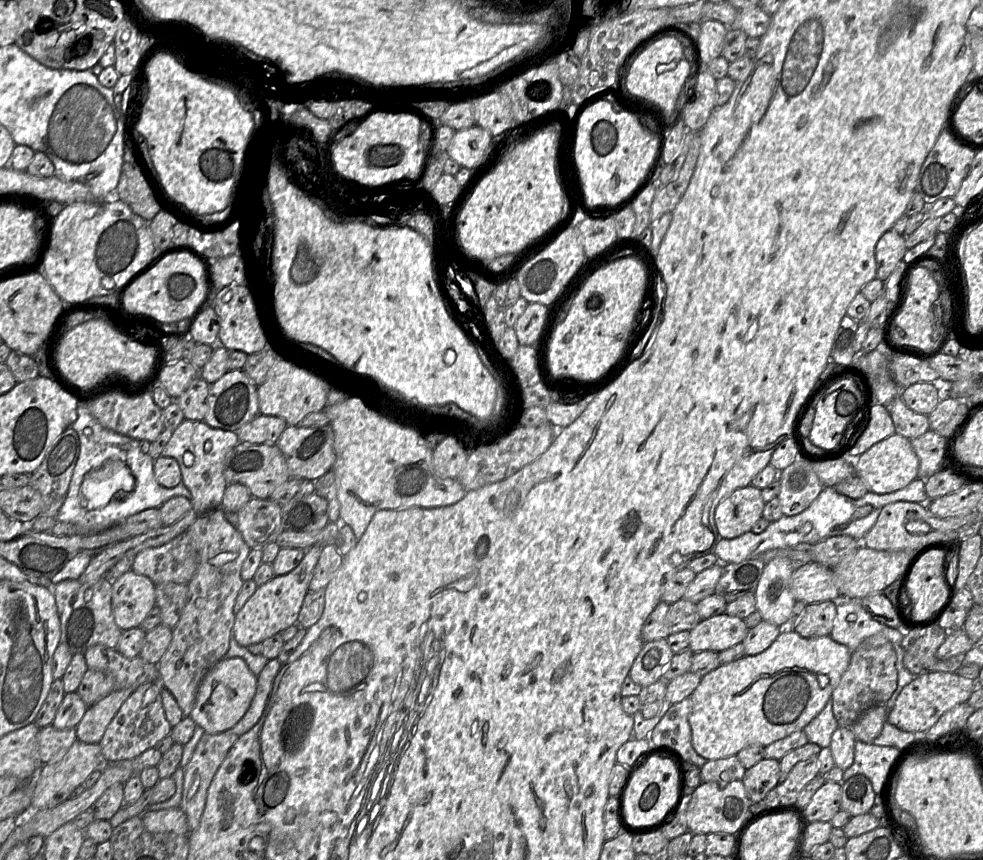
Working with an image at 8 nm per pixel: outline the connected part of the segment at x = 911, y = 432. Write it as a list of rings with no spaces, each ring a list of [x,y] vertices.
[[[900,395],[886,407],[893,420],[896,434],[912,440],[930,430],[928,415],[916,413],[908,408]]]

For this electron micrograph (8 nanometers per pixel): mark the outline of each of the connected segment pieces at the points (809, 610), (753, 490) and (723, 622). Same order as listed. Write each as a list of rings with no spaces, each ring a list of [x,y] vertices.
[[[836,601],[806,605],[801,617],[792,628],[804,638],[829,636],[836,617]]]
[[[752,485],[732,492],[715,509],[716,528],[723,539],[733,539],[750,532],[762,517],[765,502],[761,489]]]
[[[726,613],[702,619],[690,632],[689,649],[721,652],[742,643],[748,628],[743,619]]]

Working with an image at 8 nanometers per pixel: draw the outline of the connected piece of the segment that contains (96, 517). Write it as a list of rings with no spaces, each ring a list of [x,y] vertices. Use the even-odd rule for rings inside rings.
[[[78,404],[77,419],[71,428],[79,437],[80,452],[73,475],[70,481],[66,499],[58,514],[58,522],[72,524],[80,529],[79,534],[91,534],[119,525],[129,516],[143,510],[159,508],[163,503],[175,496],[183,496],[191,501],[192,495],[188,488],[181,482],[174,488],[161,486],[154,476],[154,461],[149,454],[140,449],[140,441],[117,434],[99,424],[91,415],[85,404]],[[120,460],[123,462],[135,479],[135,488],[131,493],[118,493],[104,508],[86,510],[81,507],[79,489],[85,476],[92,470],[101,467],[106,461]]]

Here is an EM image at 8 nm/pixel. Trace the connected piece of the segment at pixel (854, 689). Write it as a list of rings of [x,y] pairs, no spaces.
[[[882,634],[865,639],[852,651],[847,670],[832,692],[830,702],[840,727],[850,728],[868,709],[888,702],[897,688],[896,653],[892,643]]]

